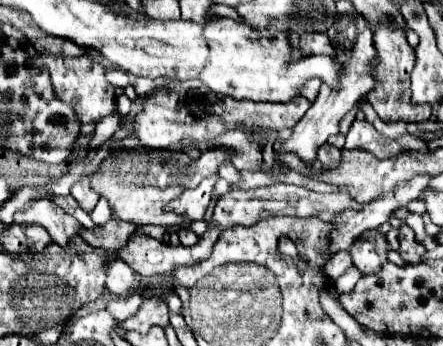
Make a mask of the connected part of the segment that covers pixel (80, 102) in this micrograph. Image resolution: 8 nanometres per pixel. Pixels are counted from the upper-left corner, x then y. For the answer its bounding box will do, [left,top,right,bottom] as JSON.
[42,53,116,123]

